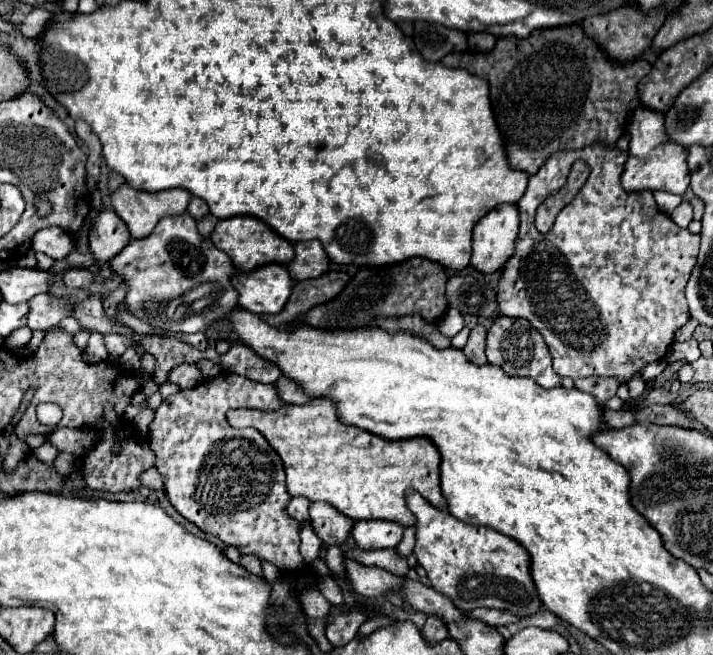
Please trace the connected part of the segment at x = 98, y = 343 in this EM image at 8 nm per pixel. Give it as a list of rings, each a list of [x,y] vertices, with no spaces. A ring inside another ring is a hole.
[[[90,333],[90,339],[88,339],[88,347],[86,351],[82,353],[82,357],[86,357],[88,361],[106,361],[108,359],[108,351],[106,351],[106,345],[104,345],[104,335],[102,333]]]

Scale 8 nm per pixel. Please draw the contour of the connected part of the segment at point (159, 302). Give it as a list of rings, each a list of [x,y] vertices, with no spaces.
[[[190,213],[164,217],[144,239],[132,239],[118,253],[110,267],[128,283],[126,303],[132,313],[162,333],[198,333],[226,317],[238,305],[238,291],[232,285],[236,267],[226,253],[202,237]]]

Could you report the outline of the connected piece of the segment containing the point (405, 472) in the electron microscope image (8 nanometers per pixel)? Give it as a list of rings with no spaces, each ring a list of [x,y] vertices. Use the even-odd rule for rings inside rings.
[[[326,397],[306,405],[286,405],[280,411],[234,409],[228,413],[228,421],[232,427],[254,427],[268,439],[282,457],[292,497],[304,495],[310,501],[324,501],[354,521],[382,519],[402,527],[416,523],[406,505],[408,491],[418,491],[434,507],[448,509],[440,491],[440,453],[428,437],[390,441],[346,425],[338,419],[336,403]]]

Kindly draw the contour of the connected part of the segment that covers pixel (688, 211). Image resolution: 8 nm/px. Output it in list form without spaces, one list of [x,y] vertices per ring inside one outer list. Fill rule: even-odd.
[[[682,201],[682,203],[674,209],[674,213],[672,213],[670,217],[674,219],[676,225],[680,225],[680,227],[688,227],[690,221],[692,221],[692,205],[690,205],[688,201]]]

